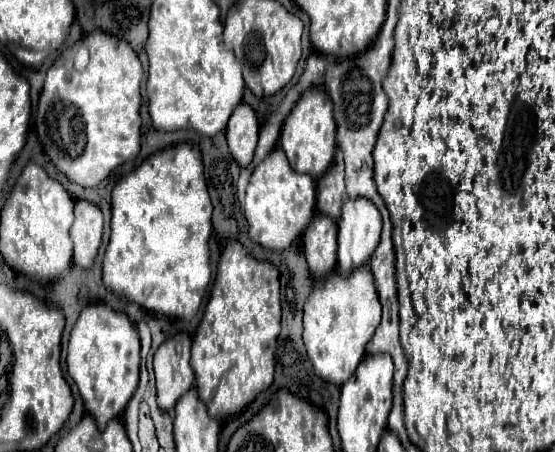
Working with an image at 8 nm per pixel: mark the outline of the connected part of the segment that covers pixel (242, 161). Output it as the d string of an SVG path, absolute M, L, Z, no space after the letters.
M240 104L230 116L226 138L228 150L240 168L246 168L252 162L254 148L258 142L258 118L248 104Z

